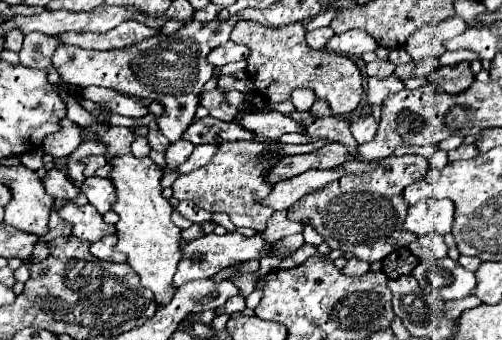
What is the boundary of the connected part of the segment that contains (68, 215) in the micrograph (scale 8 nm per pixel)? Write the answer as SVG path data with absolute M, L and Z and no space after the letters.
M65 202L63 206L59 206L59 216L71 224L71 234L81 238L81 240L101 240L107 234L115 234L115 226L105 224L101 214L91 206L77 206L75 202Z

